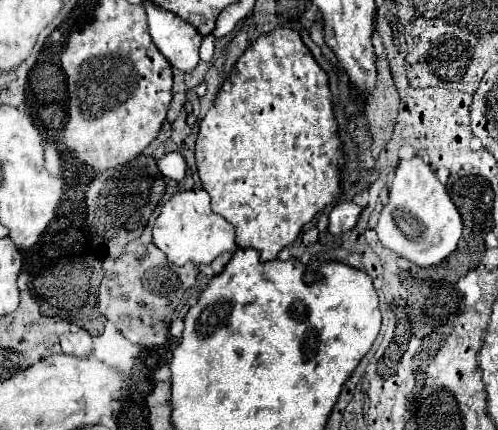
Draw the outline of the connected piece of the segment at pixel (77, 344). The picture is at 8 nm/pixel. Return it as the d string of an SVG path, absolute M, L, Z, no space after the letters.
M77 330L77 332L69 332L61 336L61 346L65 354L77 354L77 356L85 356L91 352L91 336L85 330Z

